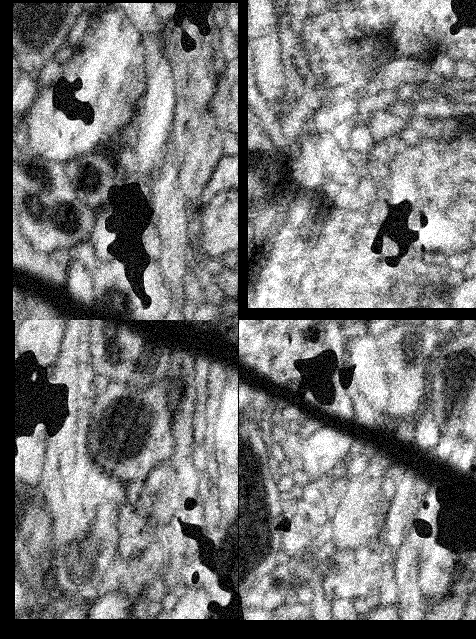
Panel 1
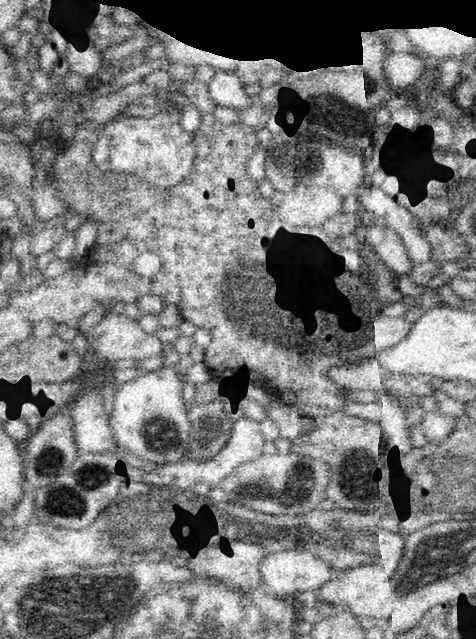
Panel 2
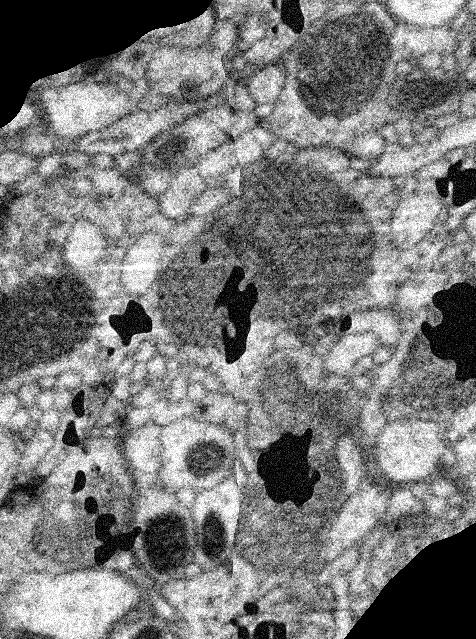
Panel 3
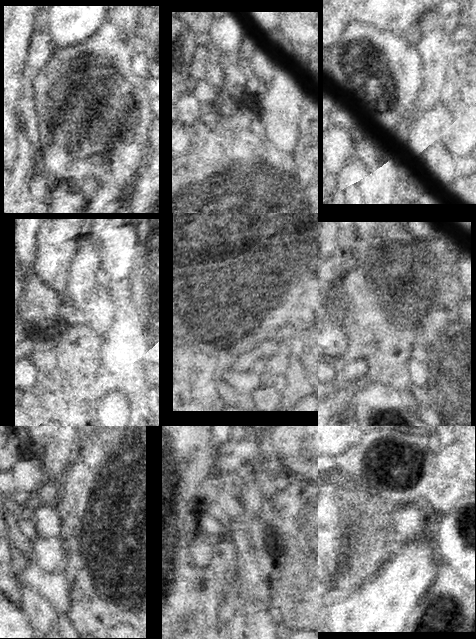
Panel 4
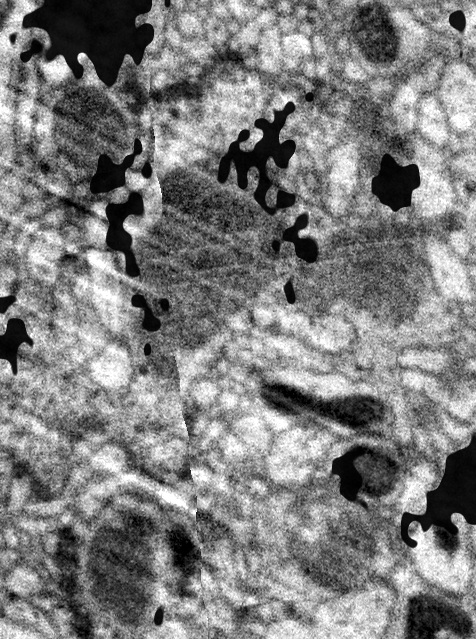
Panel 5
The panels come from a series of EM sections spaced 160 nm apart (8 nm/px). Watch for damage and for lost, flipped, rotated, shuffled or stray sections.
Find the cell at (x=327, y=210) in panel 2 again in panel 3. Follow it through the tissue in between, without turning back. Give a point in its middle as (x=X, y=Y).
(x=188, y=186)

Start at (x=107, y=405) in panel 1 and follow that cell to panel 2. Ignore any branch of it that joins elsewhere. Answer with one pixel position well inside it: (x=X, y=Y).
(x=282, y=320)

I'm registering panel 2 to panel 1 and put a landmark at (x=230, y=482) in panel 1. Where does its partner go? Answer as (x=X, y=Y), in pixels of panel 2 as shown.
(x=438, y=360)

